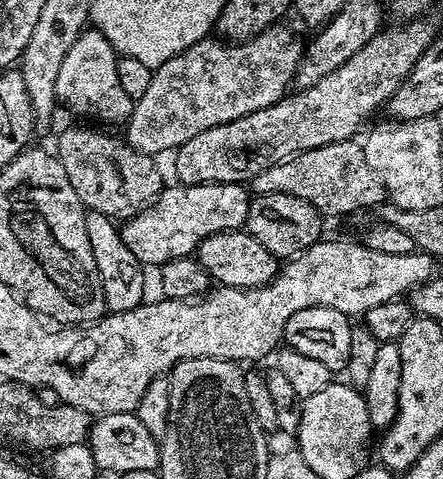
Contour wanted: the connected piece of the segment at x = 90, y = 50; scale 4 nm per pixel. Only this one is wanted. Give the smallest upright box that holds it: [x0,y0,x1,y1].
[55,28,133,124]

